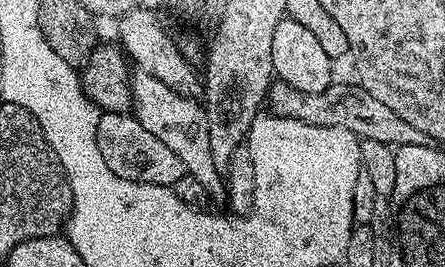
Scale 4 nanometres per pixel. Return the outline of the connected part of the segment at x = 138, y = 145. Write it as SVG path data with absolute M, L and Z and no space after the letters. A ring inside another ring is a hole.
M103 112L96 126L96 144L98 153L102 153L102 161L106 161L106 169L126 181L175 188L176 182L186 173L178 153L173 153L163 141L158 141L150 129L142 129L131 113Z

